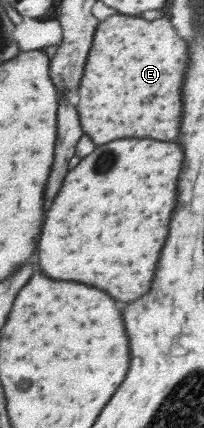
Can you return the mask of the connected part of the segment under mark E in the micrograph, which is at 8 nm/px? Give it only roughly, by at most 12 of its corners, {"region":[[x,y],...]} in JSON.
{"region":[[100,22],[76,106],[98,146],[174,140],[188,46]]}

